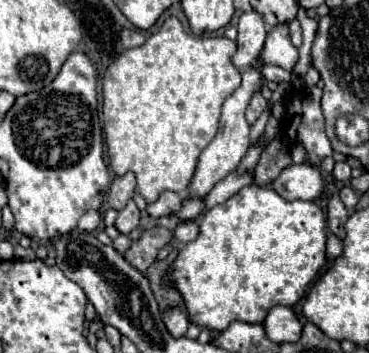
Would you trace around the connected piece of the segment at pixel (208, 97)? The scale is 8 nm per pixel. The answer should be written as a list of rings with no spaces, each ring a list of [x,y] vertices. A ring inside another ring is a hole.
[[[168,18],[164,20],[164,24],[158,28],[158,32],[154,32],[142,46],[138,48],[130,48],[124,50],[108,68],[106,74],[102,78],[102,98],[104,98],[104,136],[106,136],[106,146],[108,146],[108,156],[110,156],[110,166],[114,170],[116,176],[124,176],[126,172],[134,172],[136,176],[136,192],[146,200],[146,202],[154,202],[158,198],[158,194],[162,194],[164,190],[172,190],[172,192],[184,192],[190,186],[190,180],[194,176],[196,164],[198,164],[198,156],[200,152],[212,142],[216,130],[218,130],[218,120],[220,120],[220,108],[222,102],[226,100],[226,96],[230,96],[238,86],[240,86],[240,72],[238,68],[232,64],[232,56],[236,52],[236,42],[228,40],[224,36],[194,36],[188,34],[178,18]]]

